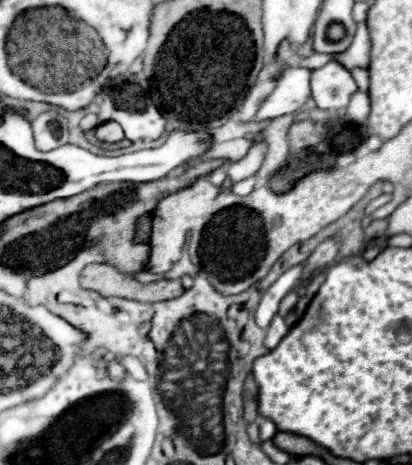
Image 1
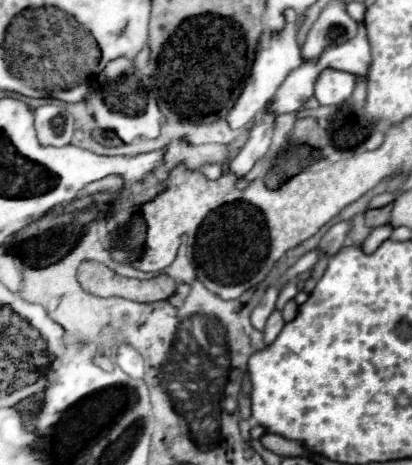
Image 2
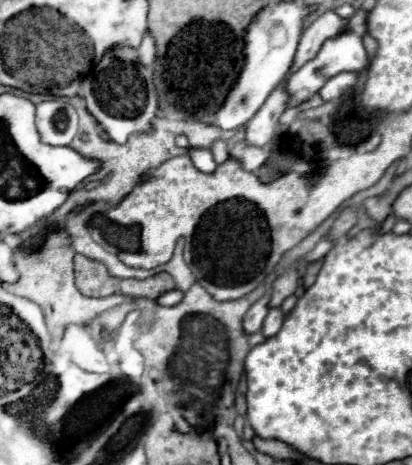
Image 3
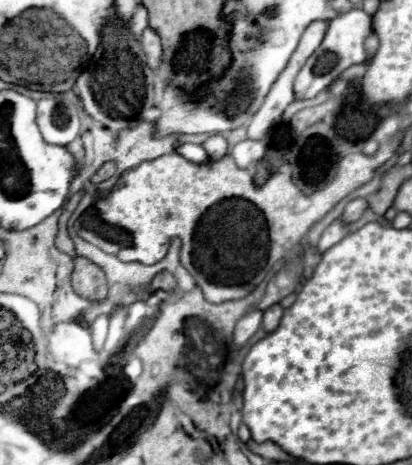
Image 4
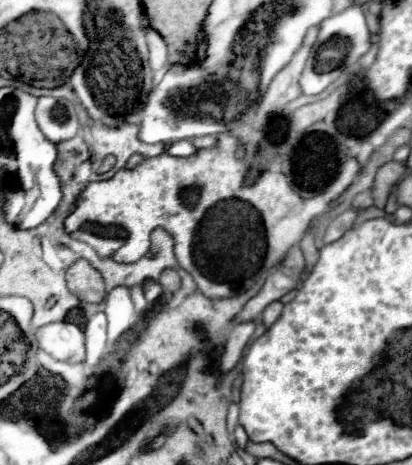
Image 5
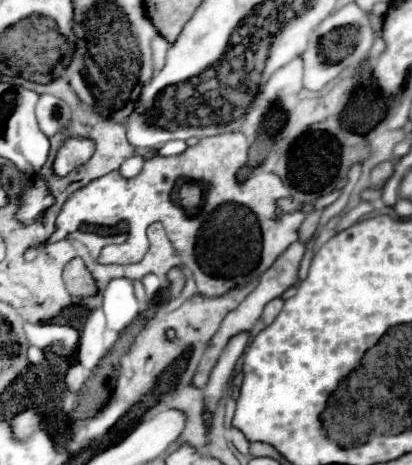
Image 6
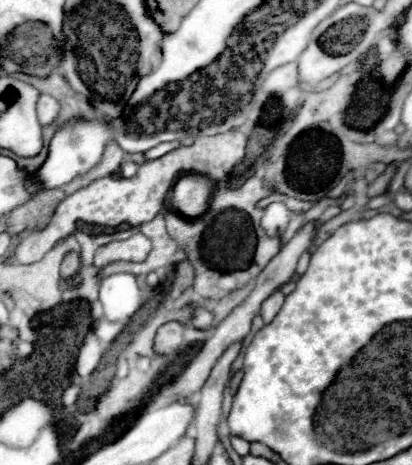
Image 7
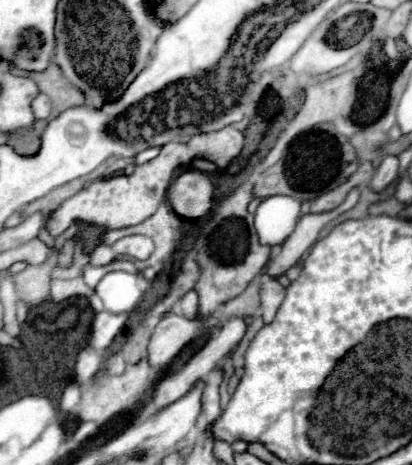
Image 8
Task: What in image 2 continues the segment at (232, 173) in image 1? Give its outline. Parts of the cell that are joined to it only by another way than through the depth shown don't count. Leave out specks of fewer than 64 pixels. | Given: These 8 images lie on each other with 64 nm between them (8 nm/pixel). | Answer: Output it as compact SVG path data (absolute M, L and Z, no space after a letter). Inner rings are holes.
M264 110L254 120L254 126L250 128L246 144L242 146L238 156L230 162L230 172L238 174L238 176L246 176L250 172L250 168L254 166L254 162L268 152L272 132L274 132L274 120L276 120L276 114L272 110Z

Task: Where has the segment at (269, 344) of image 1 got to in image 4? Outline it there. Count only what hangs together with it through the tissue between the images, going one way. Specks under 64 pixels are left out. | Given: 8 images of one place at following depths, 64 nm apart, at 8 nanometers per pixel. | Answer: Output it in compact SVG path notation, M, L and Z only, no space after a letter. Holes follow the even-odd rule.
M274 304L272 308L264 310L264 316L262 316L262 326L264 326L264 330L266 330L266 332L276 330L280 318L282 318L282 306L280 306L280 304Z

